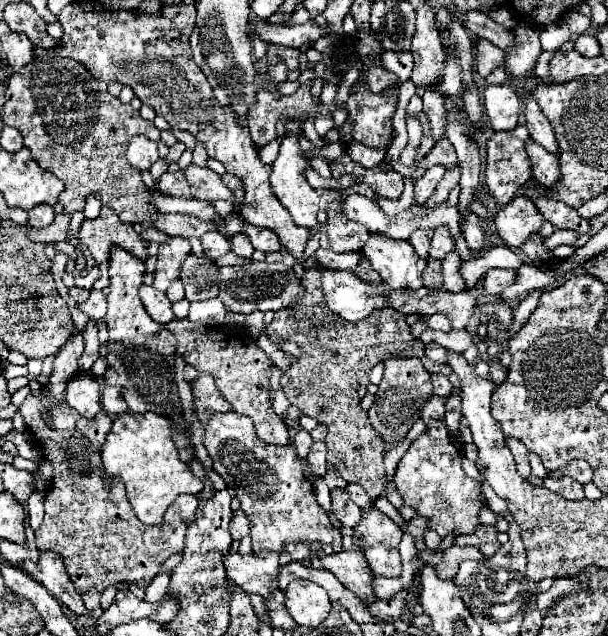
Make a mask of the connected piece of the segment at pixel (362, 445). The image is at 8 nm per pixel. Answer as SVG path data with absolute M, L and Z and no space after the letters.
M320 268L306 270L300 280L304 286L304 296L294 304L274 312L274 320L266 326L268 338L272 342L292 340L304 350L304 358L294 358L288 372L284 372L280 384L290 400L290 404L298 406L306 416L318 420L328 428L326 446L328 446L328 462L334 464L340 476L346 482L356 482L364 486L370 500L374 502L384 494L386 470L384 470L384 442L374 434L368 412L360 408L360 402L366 394L366 386L370 384L370 370L384 362L390 356L398 358L420 358L424 368L434 374L446 374L454 384L452 392L460 394L460 380L454 376L448 364L430 362L424 354L424 342L416 340L410 334L410 326L406 318L386 306L374 310L360 322L346 322L330 312L326 306L326 296L320 284Z

